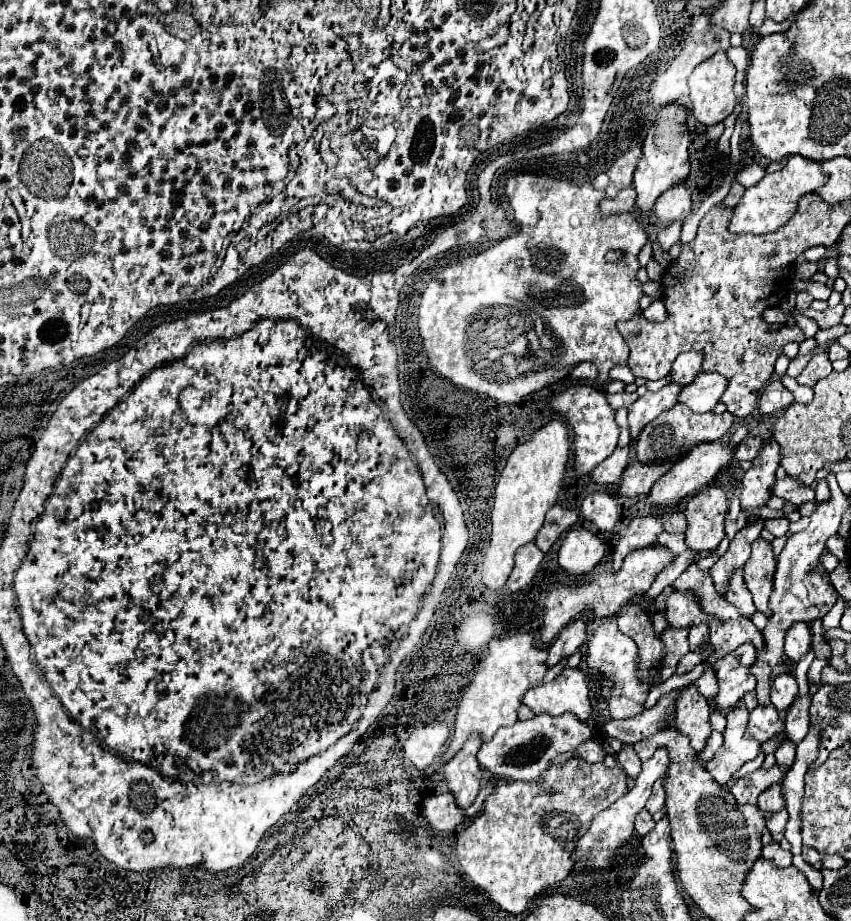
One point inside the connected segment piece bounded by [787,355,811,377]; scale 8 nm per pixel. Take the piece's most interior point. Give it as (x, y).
(797, 365)

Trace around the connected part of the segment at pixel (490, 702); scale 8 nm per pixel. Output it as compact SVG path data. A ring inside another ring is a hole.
M533 633L493 639L489 643L485 659L471 671L471 683L465 687L465 697L459 701L453 735L447 751L441 757L443 763L447 763L463 747L463 743L469 739L471 733L477 733L481 741L489 741L493 739L493 733L501 725L507 727L517 721L517 709L521 705L523 693L535 685L541 685L545 679L545 673L547 673L545 657L547 657L547 649L535 645Z

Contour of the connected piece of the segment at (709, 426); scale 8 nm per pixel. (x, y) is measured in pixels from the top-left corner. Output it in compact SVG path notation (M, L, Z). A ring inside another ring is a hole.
M677 403L675 407L671 407L669 411L663 411L655 421L651 421L637 443L637 459L655 459L655 461L665 461L669 459L675 451L685 449L693 449L703 441L717 441L721 439L729 427L733 425L733 415L721 413L721 415L713 415L713 413L703 413L697 415L693 413L689 407L683 407L683 403Z

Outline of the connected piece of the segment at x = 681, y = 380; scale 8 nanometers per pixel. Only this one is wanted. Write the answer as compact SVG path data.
M681 353L673 367L671 367L671 381L679 383L679 385L687 385L691 383L691 379L695 379L697 373L701 373L701 361L703 357L699 353Z

